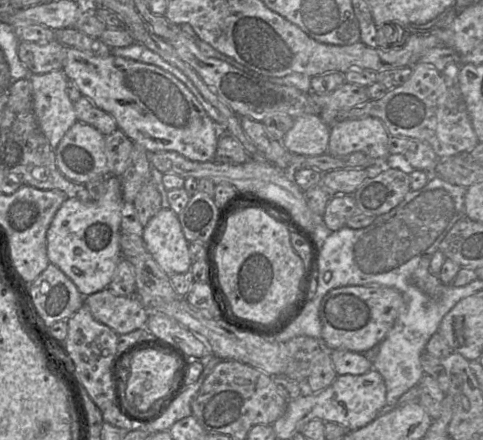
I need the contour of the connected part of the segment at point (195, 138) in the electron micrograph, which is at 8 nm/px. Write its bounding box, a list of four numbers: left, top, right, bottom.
[62,48,227,162]

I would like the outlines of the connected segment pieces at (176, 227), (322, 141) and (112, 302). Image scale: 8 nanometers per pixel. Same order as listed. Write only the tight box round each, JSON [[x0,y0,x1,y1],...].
[[142,207,194,276],[281,114,331,156],[84,288,150,335]]

